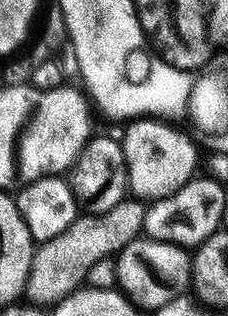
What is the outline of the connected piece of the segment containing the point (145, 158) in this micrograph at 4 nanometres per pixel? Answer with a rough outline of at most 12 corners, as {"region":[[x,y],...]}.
{"region":[[156,117],[119,142],[132,198],[171,197],[194,178],[198,144]]}

